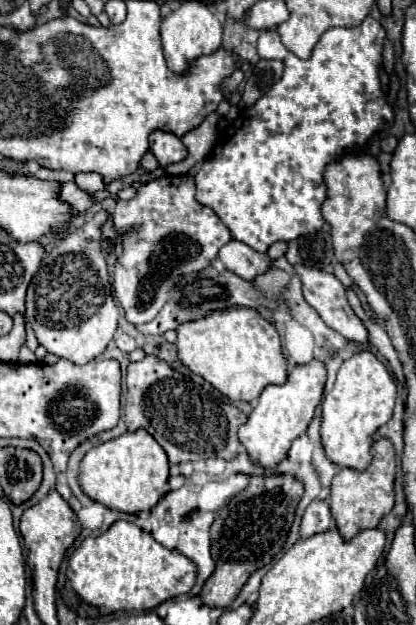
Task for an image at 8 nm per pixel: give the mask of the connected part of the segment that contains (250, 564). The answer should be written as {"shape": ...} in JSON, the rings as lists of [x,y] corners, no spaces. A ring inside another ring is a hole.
{"shape":[[[251,476],[245,492],[231,498],[229,504],[219,510],[211,526],[211,552],[215,554],[217,568],[201,588],[199,596],[203,604],[211,608],[227,608],[237,598],[247,578],[281,552],[301,494],[301,482],[291,476]]]}

